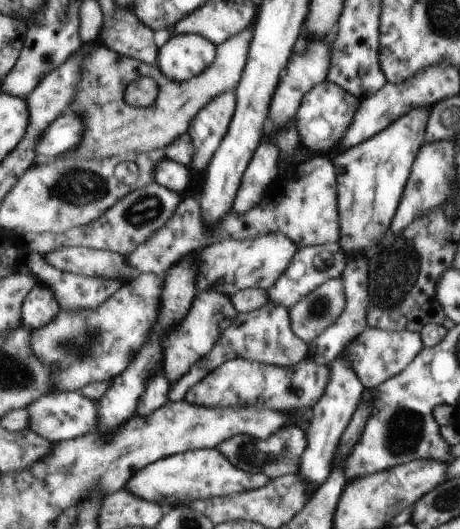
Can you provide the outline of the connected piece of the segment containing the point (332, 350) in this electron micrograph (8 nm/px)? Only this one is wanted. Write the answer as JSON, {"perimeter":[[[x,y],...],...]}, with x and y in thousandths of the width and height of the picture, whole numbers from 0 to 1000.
{"perimeter":[[[770,488],[770,491],[754,493],[748,514],[739,524],[748,537],[752,582],[743,586],[735,605],[717,620],[709,620],[709,628],[691,631],[691,639],[683,639],[670,650],[670,677],[680,679],[696,692],[717,694],[717,688],[748,658],[763,647],[772,647],[780,631],[787,631],[787,628],[802,620],[798,594],[804,580],[804,558],[800,552],[798,488]]]}

